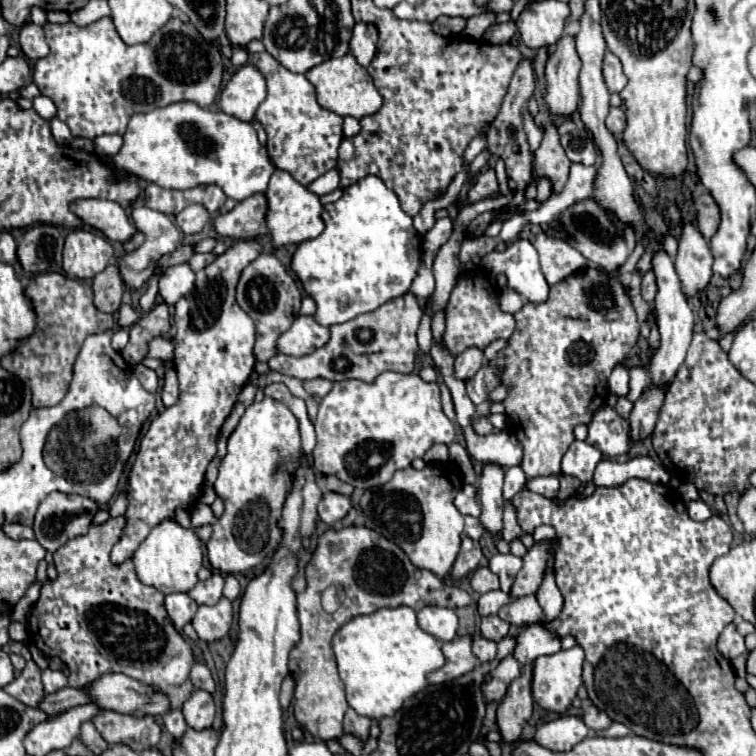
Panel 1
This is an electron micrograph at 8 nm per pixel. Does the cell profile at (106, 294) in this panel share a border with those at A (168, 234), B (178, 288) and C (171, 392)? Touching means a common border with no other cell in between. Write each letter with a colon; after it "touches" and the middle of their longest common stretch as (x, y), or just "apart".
A: touches (120, 274)
B: apart
C: apart

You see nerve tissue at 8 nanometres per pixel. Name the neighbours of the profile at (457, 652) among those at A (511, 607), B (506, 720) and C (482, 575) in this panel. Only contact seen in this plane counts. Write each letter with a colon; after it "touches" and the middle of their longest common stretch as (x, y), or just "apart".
A: apart
B: apart
C: apart

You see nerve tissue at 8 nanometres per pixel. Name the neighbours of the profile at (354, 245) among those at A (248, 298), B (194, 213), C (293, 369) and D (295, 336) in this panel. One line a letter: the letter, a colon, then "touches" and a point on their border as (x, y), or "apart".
A: touches (297, 281)
B: apart
C: touches (370, 310)
D: touches (319, 323)

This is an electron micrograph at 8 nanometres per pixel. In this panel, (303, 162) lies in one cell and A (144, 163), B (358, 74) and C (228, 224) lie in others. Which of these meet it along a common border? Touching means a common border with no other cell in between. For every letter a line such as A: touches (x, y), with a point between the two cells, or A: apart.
A: touches (270, 158)
B: touches (317, 99)
C: apart

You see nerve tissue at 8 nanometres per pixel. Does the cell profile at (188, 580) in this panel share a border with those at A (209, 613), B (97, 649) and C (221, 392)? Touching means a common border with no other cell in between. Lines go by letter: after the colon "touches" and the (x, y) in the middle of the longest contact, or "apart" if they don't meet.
A: apart
B: touches (144, 582)
C: touches (148, 532)

